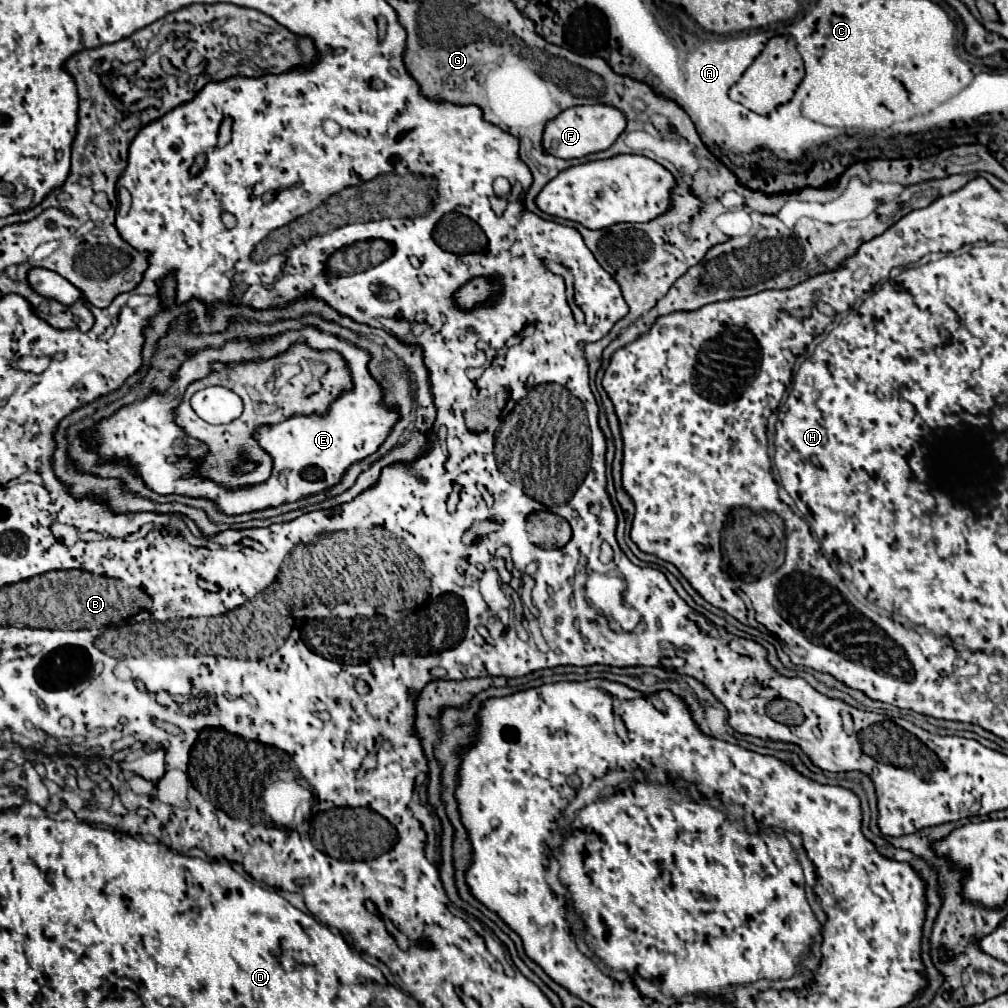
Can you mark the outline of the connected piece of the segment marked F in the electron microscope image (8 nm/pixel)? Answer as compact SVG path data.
M603 104L595 106L573 106L563 110L559 116L549 120L543 130L543 150L555 158L571 160L571 158L583 158L591 152L607 150L619 134L625 130L625 114L617 108L609 108Z

